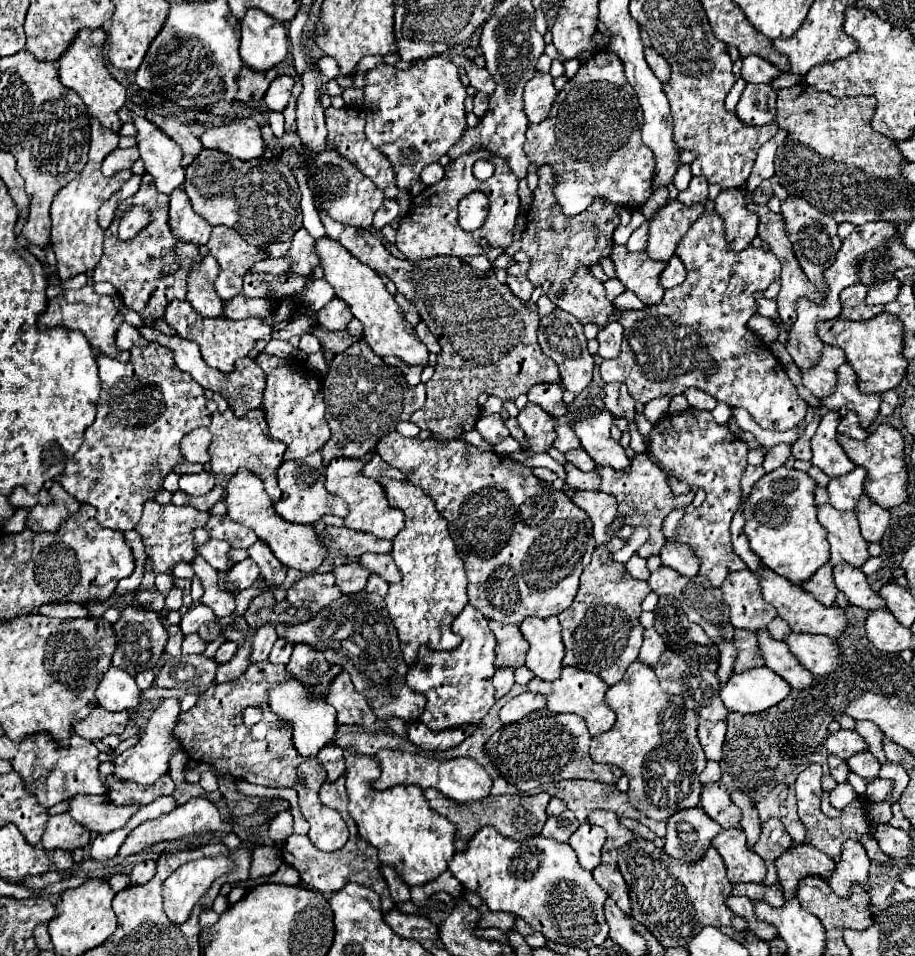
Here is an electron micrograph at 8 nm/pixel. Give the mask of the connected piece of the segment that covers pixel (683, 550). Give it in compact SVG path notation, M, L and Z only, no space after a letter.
M667 542L663 546L663 550L659 552L663 566L669 566L673 570L677 570L681 576L695 576L699 570L699 560L693 554L693 550L687 544L681 542Z

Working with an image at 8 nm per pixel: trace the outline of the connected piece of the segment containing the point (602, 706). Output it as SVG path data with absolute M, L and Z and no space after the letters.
M565 666L561 670L561 678L553 680L553 682L533 678L527 684L529 692L539 692L539 694L543 694L547 698L547 710L549 712L571 712L571 714L579 714L581 718L585 718L587 728L589 728L589 732L593 736L605 732L615 722L615 712L611 712L611 708L603 702L603 696L607 692L607 688L609 686L603 684L603 680L597 678L595 674L579 670L579 668L571 668L571 666Z

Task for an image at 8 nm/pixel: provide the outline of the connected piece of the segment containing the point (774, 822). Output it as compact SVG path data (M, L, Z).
M769 818L761 824L761 836L759 842L753 846L753 850L765 860L767 864L767 876L763 884L771 886L777 884L777 872L775 872L775 858L783 854L791 846L791 836L785 830L785 826L779 822L779 818Z

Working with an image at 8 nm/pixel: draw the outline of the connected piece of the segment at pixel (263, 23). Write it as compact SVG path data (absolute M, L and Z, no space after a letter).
M247 10L239 24L239 54L245 66L263 72L285 60L289 42L285 26L279 20L271 18L269 14L263 14L263 10Z

